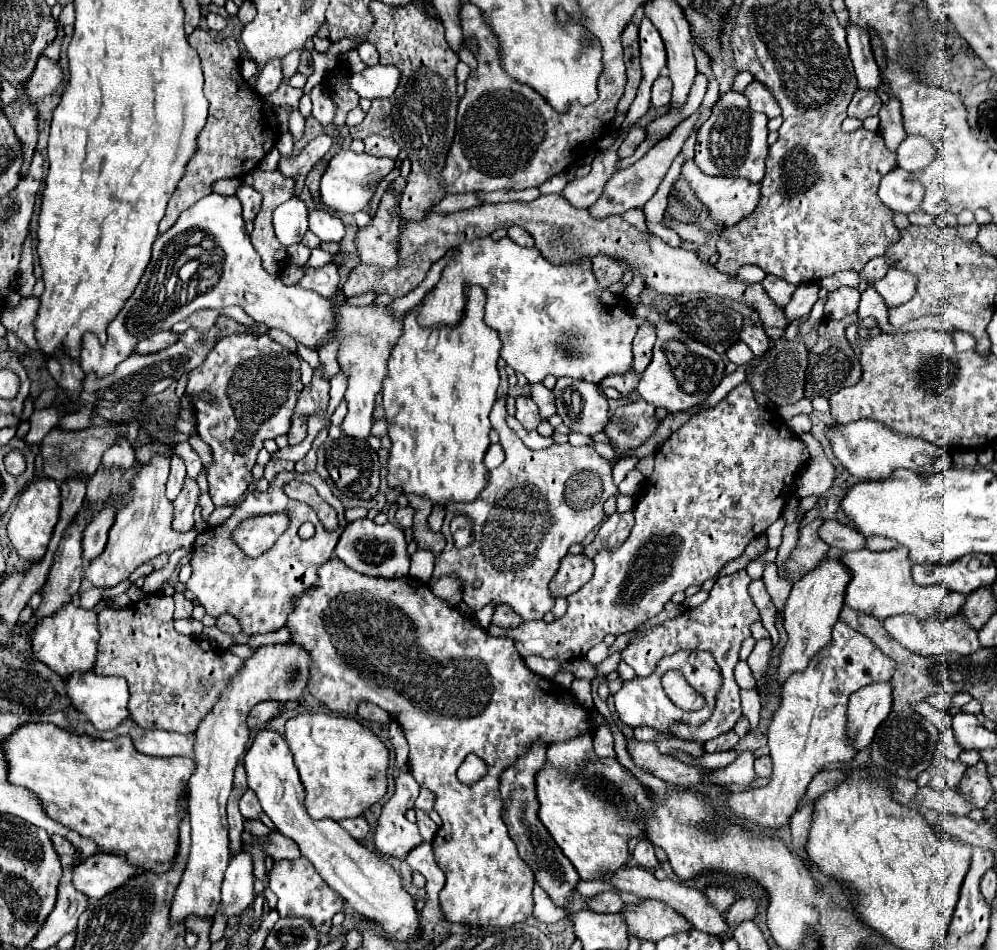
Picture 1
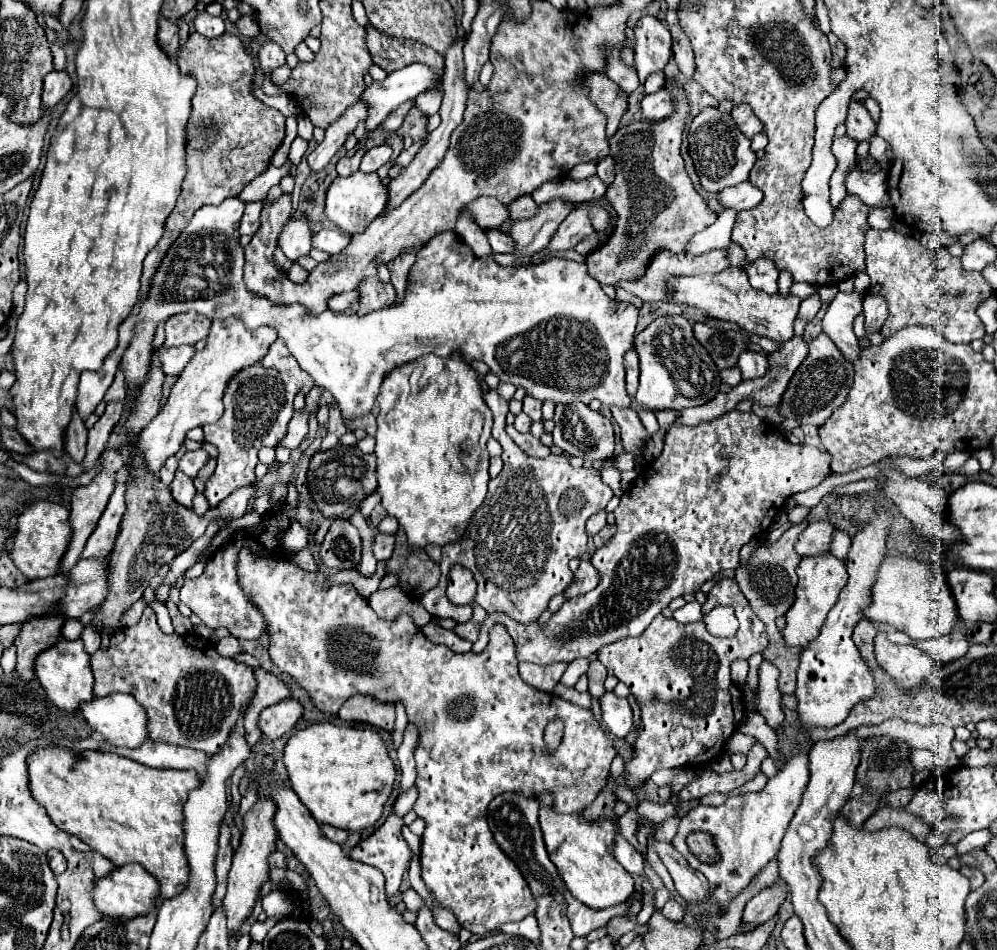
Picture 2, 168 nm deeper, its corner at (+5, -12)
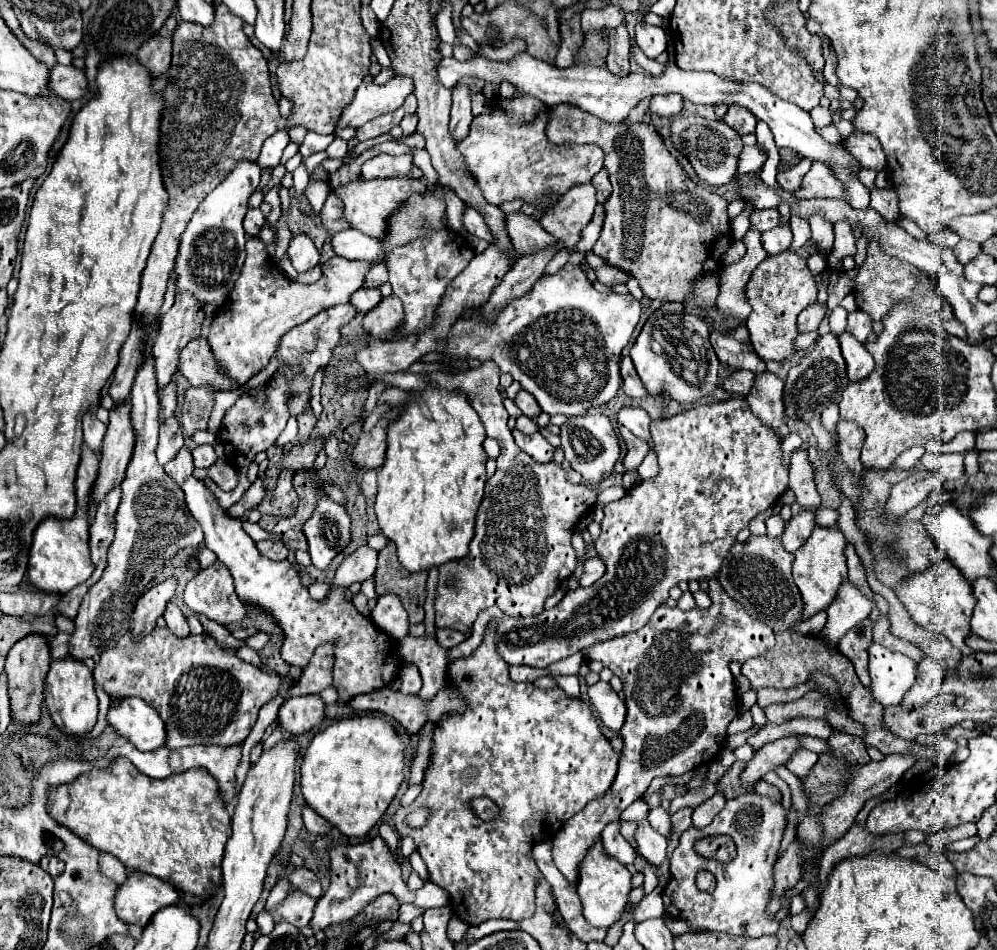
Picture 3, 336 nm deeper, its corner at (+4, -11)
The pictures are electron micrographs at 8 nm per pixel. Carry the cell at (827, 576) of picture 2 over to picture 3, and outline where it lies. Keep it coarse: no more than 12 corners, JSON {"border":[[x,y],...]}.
{"border":[[816,526],[794,552],[804,618],[828,608],[848,578],[846,538]]}

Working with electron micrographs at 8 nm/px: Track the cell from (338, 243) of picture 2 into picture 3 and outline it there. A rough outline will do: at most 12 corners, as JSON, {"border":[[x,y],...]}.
{"border":[[344,230],[332,238],[348,260],[384,262],[380,240]]}

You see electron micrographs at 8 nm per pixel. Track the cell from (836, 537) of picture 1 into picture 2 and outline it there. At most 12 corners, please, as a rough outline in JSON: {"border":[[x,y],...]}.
{"border":[[809,523],[795,551],[801,557],[827,555],[835,527]]}

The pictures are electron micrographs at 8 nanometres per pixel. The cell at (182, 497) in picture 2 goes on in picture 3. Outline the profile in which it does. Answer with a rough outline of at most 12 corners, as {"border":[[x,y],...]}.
{"border":[[186,446],[164,466],[182,486],[192,474],[192,454]]}

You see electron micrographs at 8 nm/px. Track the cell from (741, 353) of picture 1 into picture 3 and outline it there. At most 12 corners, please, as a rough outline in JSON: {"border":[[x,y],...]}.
{"border":[[738,370],[724,378],[722,388],[746,396],[754,374]]}

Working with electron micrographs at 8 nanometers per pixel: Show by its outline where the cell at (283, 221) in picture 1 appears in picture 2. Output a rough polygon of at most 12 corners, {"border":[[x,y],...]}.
{"border":[[299,219],[281,229],[279,247],[291,261],[311,251],[311,229]]}

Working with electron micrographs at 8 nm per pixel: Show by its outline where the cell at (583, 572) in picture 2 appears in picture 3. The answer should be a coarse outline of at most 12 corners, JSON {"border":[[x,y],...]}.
{"border":[[598,556],[584,562],[580,586],[592,586],[606,566]]}

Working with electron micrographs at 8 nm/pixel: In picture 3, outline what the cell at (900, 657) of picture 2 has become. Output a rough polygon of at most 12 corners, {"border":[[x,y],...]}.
{"border":[[880,644],[870,650],[870,692],[898,706],[918,664]]}

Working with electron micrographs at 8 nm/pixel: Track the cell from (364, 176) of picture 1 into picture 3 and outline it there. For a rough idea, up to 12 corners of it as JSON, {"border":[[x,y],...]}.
{"border":[[424,178],[354,180],[336,188],[344,218],[384,240],[388,218]]}

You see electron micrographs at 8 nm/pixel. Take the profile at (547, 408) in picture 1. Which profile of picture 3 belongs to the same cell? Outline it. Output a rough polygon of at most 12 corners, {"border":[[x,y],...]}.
{"border":[[526,390],[516,394],[514,402],[526,416],[542,412],[536,398]]}

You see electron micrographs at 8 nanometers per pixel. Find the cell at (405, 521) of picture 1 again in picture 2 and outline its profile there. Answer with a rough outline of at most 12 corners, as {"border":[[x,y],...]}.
{"border":[[377,533],[375,537],[375,557],[389,559],[395,535]]}

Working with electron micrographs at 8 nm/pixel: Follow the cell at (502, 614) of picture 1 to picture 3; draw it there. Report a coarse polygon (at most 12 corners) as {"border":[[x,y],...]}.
{"border":[[438,628],[436,640],[446,648],[460,644],[466,634]]}

